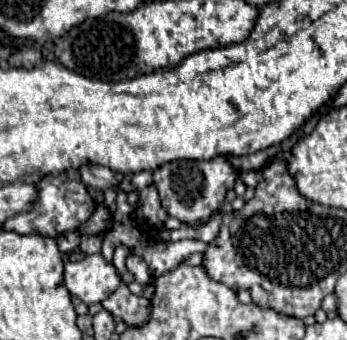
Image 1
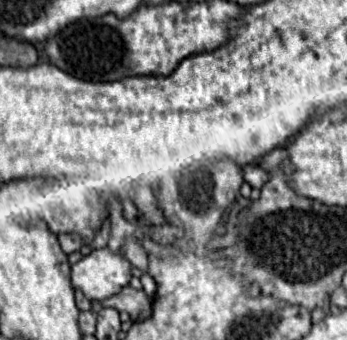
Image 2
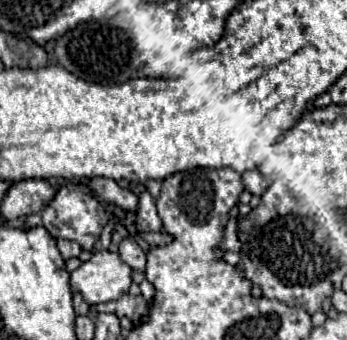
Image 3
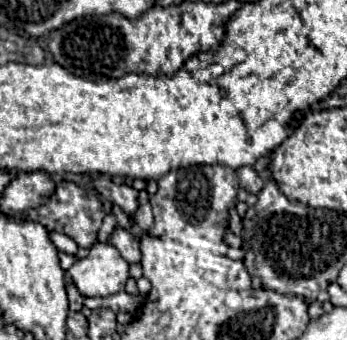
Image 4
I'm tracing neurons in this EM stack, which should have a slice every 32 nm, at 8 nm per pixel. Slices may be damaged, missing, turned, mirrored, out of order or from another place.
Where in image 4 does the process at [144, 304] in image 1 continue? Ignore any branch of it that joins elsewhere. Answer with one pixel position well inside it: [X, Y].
[122, 301]

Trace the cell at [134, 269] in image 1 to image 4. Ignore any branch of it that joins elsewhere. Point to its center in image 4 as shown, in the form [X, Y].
[123, 240]

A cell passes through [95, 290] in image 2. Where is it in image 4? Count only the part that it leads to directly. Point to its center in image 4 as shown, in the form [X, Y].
[104, 272]

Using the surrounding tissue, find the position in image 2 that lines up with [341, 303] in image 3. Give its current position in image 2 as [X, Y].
[342, 297]

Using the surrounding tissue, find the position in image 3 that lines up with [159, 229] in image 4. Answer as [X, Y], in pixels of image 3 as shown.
[163, 233]

